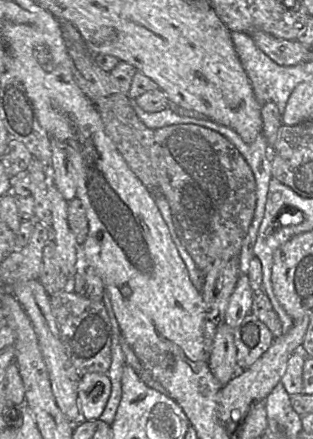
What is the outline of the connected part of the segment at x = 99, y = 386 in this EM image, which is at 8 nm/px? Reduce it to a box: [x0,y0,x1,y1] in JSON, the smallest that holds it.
[78,373,111,420]

